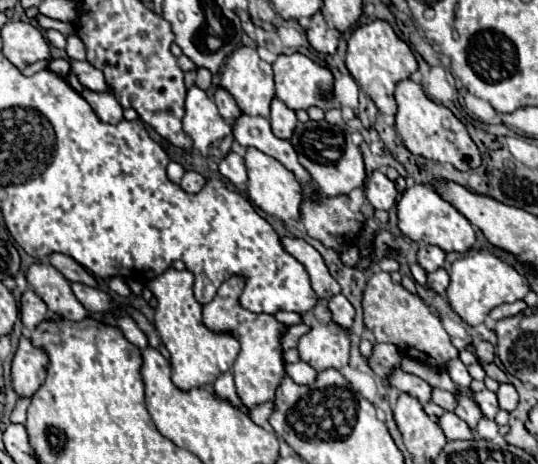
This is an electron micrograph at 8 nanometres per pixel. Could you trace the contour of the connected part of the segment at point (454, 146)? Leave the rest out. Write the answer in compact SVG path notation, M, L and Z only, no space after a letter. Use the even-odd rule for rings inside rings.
M412 79L400 81L396 85L396 103L396 131L410 153L422 155L438 163L452 163L458 171L470 171L480 165L480 151L470 139L466 127L454 117L454 113L448 107L426 97L420 83L414 83Z

